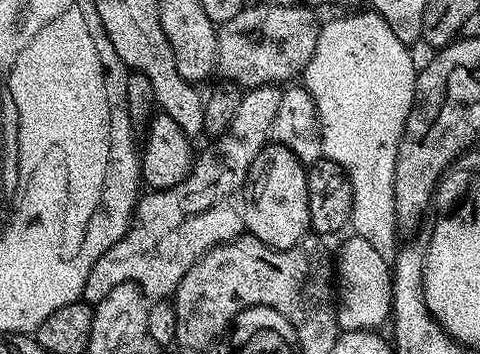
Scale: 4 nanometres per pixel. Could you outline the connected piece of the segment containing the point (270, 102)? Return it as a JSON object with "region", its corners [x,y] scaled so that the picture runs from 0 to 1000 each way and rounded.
{"region":[[[571,240],[515,254],[475,367],[456,379],[444,410],[429,412],[419,432],[415,424],[388,508],[352,534],[302,542],[285,565],[258,672],[238,686],[179,777],[173,847],[198,856],[221,845],[256,794],[279,797],[310,845],[356,842],[388,766],[404,754],[421,718],[510,655],[502,593],[483,582],[483,565],[502,554],[529,449],[560,407],[583,268],[585,254]]]}

